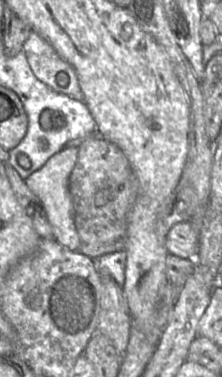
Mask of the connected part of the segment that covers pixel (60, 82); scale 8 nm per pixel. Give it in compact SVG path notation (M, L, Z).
M32 31L23 50L38 80L58 93L84 102L76 70L45 39Z

